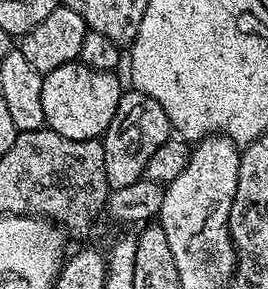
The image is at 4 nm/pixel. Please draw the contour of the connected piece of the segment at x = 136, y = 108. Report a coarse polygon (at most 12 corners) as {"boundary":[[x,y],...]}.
{"boundary":[[128,91],[103,135],[109,190],[141,180],[174,130]]}

